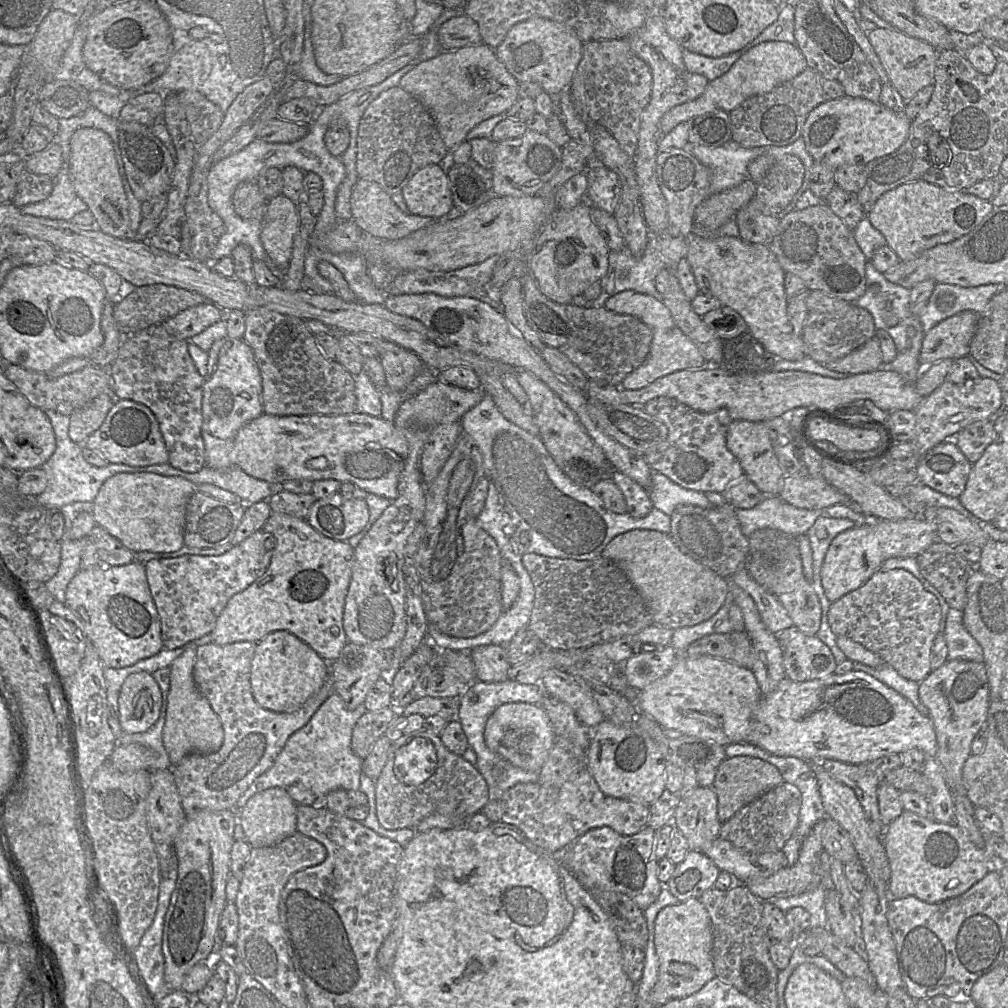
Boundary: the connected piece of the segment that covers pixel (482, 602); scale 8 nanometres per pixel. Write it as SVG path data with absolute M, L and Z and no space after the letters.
M462 432L454 450L425 493L423 523L425 535L411 560L420 576L421 595L427 621L441 632L459 638L471 638L489 630L502 612L502 557L495 540L469 513L469 503L478 481L485 477L483 458L473 438Z

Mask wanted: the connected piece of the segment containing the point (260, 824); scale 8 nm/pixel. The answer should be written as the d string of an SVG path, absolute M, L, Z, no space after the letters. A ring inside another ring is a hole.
M273 787L254 794L238 812L246 841L252 848L278 844L297 831L297 804L286 788Z

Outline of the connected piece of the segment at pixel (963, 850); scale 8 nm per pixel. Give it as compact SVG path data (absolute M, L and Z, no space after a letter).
M904 809L903 812L895 820L886 826L884 846L891 867L891 877L889 880L890 899L902 899L912 895L927 903L940 903L947 899L954 898L963 894L990 871L990 857L987 855L987 844L985 844L984 849L978 848L974 843L970 841L963 830L955 823L941 823L934 820L932 817L923 817Z

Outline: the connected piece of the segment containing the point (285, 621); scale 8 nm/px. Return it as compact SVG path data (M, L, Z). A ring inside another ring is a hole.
M272 513L262 529L272 534L277 541L270 565L260 578L229 599L214 629L209 633L212 643L217 645L243 641L258 643L271 632L286 630L309 645L328 663L333 662L348 643L343 626L343 614L352 575L354 548L347 541L334 540L322 535L307 520L284 513ZM332 626L338 627L337 636L331 633Z

